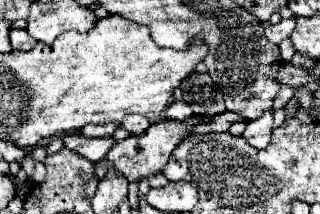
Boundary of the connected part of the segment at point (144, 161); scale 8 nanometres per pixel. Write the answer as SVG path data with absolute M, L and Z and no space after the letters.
M192 117L192 119L186 119L186 121L160 121L160 123L154 123L150 125L144 133L140 135L132 135L120 143L114 145L114 149L108 153L106 159L102 159L100 163L96 163L96 175L98 179L102 179L106 175L106 169L108 165L114 165L128 181L140 181L140 179L148 179L150 175L154 173L160 173L162 167L168 163L168 157L170 153L176 149L176 145L180 145L196 125L200 123L206 123L208 119L206 117Z

